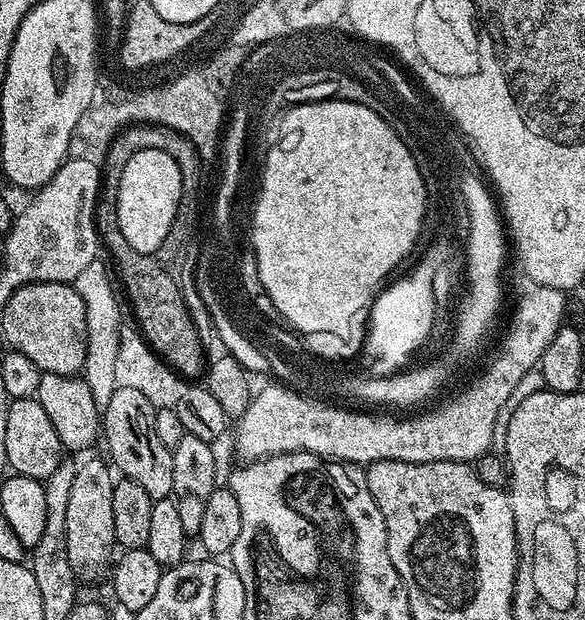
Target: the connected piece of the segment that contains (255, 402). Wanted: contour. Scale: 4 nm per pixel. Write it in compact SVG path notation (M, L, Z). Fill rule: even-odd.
M541 287L531 290L519 299L510 317L510 326L502 337L502 346L490 366L467 389L460 390L443 405L419 417L381 417L378 411L353 413L350 409L337 409L334 403L303 396L298 391L293 393L282 383L270 383L274 385L266 385L251 396L248 411L237 418L238 433L233 434L237 456L249 463L281 453L314 453L331 461L363 467L377 461L474 463L491 452L496 419L503 416L510 405L510 396L520 379L535 372L544 347L548 347L558 328L567 320L567 294L563 290Z

